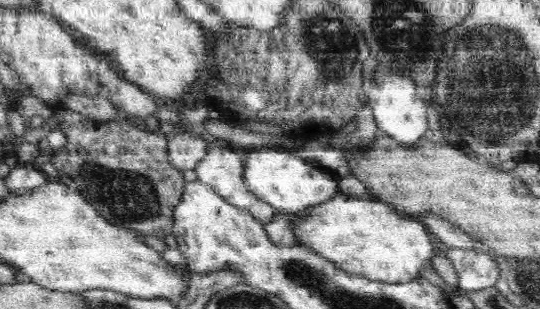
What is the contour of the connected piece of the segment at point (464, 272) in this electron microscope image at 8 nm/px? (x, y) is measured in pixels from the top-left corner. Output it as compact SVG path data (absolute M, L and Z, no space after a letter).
M449 247L444 256L450 258L456 269L458 285L465 292L491 288L500 278L495 257L475 249Z

